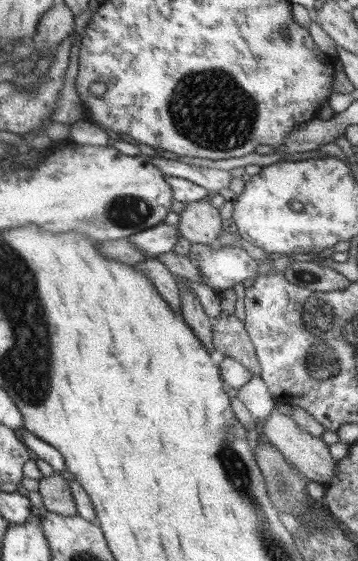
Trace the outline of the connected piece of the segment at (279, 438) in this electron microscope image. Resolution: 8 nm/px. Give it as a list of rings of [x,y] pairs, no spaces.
[[[277,402],[271,416],[259,424],[258,431],[263,434],[267,440],[277,447],[281,454],[295,465],[310,481],[318,482],[324,486],[333,478],[336,471],[337,460],[329,454],[329,445],[325,444],[321,437],[311,435],[305,431],[299,424],[295,423],[291,415],[283,414],[277,408]]]

